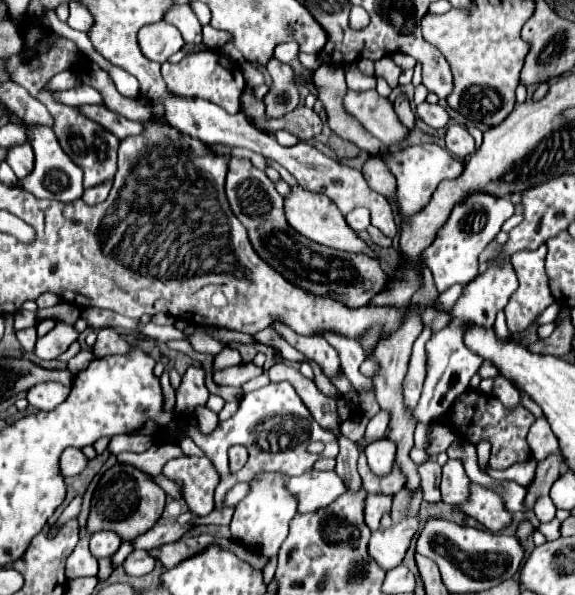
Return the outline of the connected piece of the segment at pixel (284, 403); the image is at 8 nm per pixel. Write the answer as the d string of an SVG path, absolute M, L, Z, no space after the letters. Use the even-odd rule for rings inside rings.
M285 381L269 383L267 387L261 387L257 391L243 395L241 403L239 403L239 411L229 421L219 423L211 435L199 433L199 429L191 427L185 417L177 415L175 421L163 431L161 439L177 443L183 433L193 437L195 445L213 461L213 465L217 467L217 471L221 475L221 483L215 489L217 507L223 507L225 495L233 485L253 479L253 475L257 475L257 471L281 471L283 475L291 477L291 475L301 475L303 471L311 469L313 461L311 461L311 453L307 451L307 445L311 441L321 441L325 445L325 449L323 449L323 453L319 453L319 457L335 457L339 453L337 437L331 431L327 431L315 423L315 419L311 417L309 409L299 399L293 385L285 383ZM237 443L245 445L249 449L249 459L241 471L229 473L227 449Z

